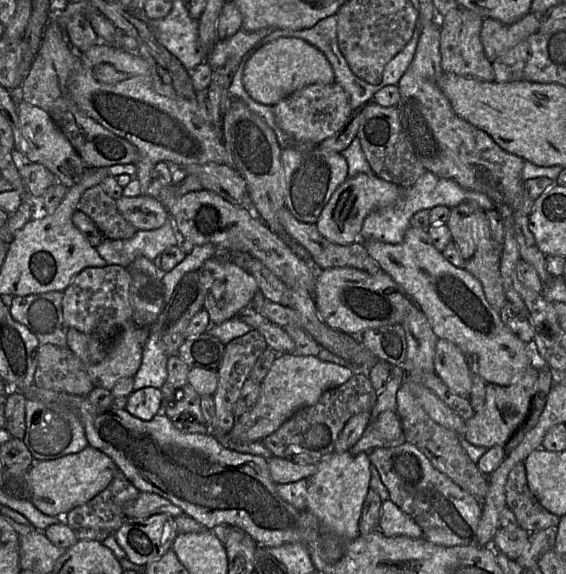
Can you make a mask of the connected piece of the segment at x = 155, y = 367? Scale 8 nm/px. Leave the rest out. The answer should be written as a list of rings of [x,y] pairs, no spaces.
[[[150,333],[143,347],[141,364],[133,377],[134,391],[144,387],[161,389],[167,379],[167,360],[163,343],[156,334]]]

